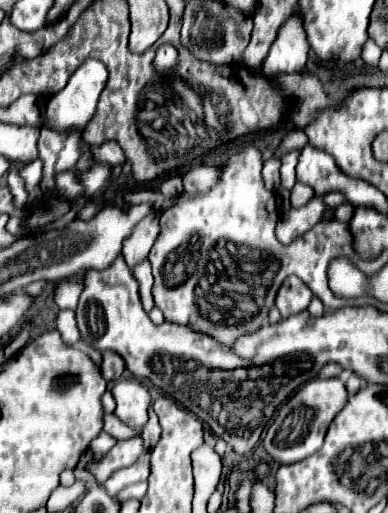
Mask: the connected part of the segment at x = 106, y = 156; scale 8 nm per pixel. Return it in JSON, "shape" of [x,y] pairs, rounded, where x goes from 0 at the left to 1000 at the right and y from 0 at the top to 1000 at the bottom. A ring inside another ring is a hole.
{"shape":[[[276,277],[276,281],[265,281],[260,288],[245,288],[245,285],[235,285],[235,292],[240,292],[240,308],[245,308],[245,316],[276,316],[276,320],[286,320],[286,324],[317,324],[322,320],[322,300],[317,300],[317,292],[302,285],[302,277]]]}

